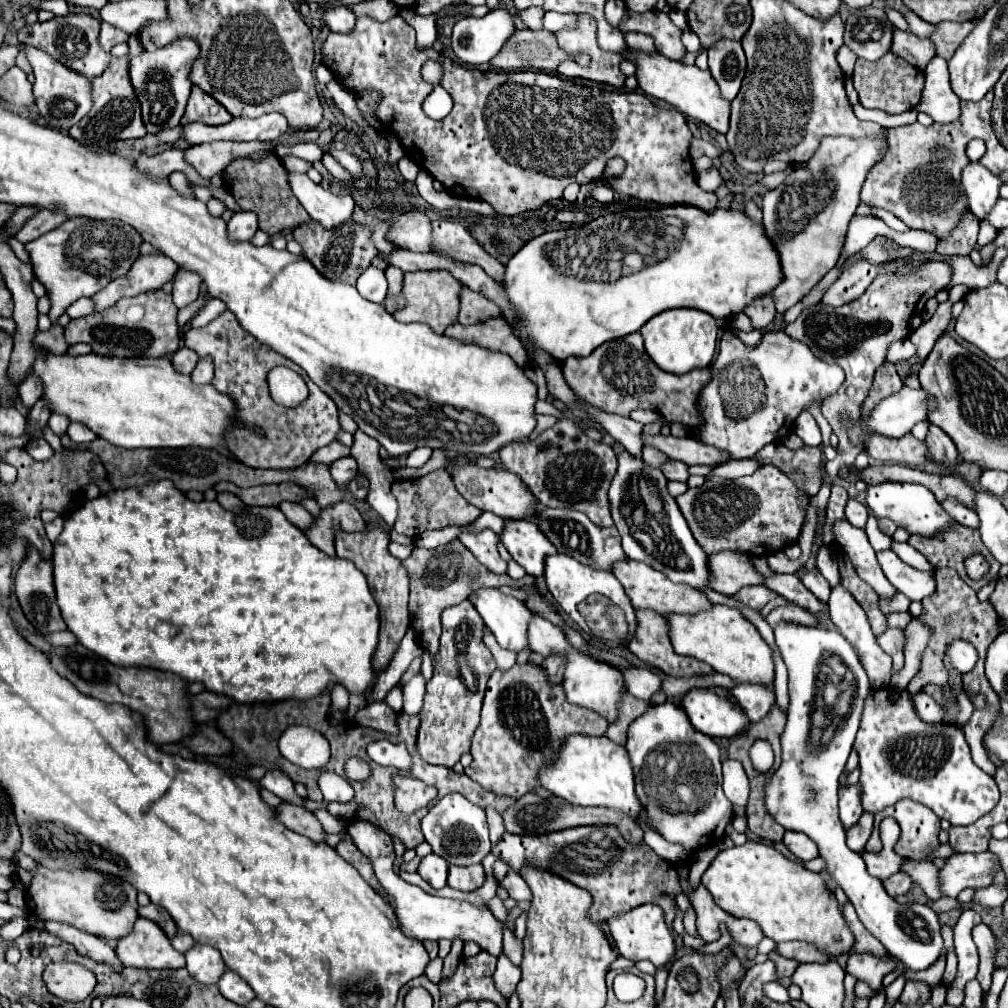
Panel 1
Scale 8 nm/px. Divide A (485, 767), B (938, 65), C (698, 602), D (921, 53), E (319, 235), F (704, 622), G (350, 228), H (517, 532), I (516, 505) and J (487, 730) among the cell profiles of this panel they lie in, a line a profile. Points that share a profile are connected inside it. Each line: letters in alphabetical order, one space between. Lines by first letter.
A J
B
C
D
E G
F
H
I

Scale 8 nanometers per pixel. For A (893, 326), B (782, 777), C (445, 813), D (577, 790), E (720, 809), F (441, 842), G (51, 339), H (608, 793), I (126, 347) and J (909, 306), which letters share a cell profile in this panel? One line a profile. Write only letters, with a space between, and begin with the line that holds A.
A J
B
C F
D H
E
G
I

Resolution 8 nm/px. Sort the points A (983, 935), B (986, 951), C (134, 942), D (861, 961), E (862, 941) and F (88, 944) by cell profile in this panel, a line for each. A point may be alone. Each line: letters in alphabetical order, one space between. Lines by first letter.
A B
C
D
E
F

